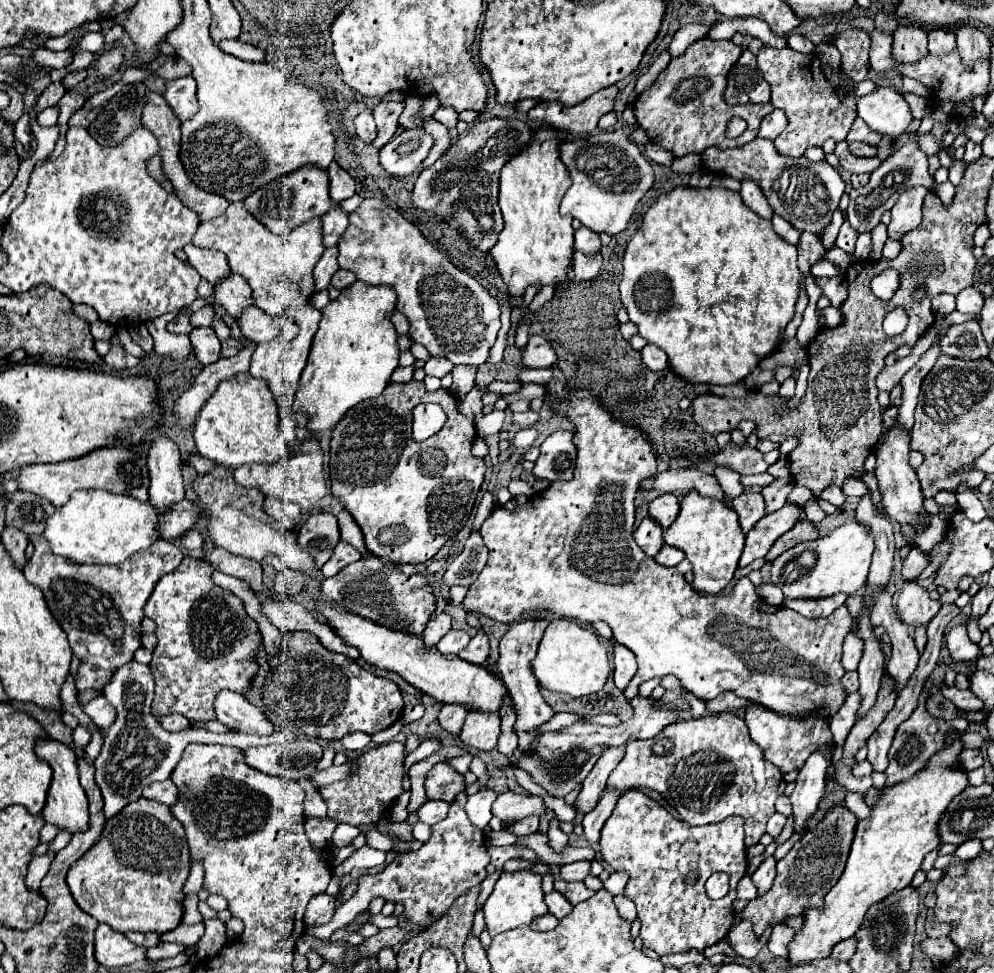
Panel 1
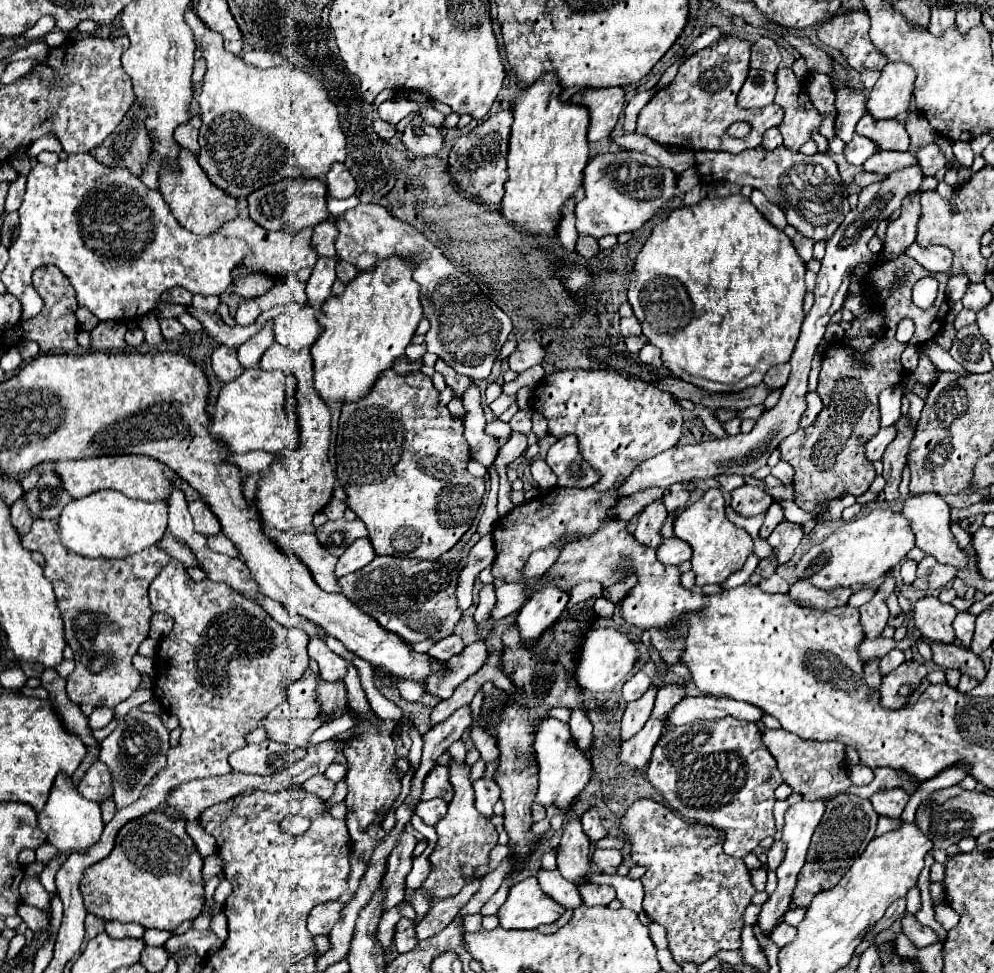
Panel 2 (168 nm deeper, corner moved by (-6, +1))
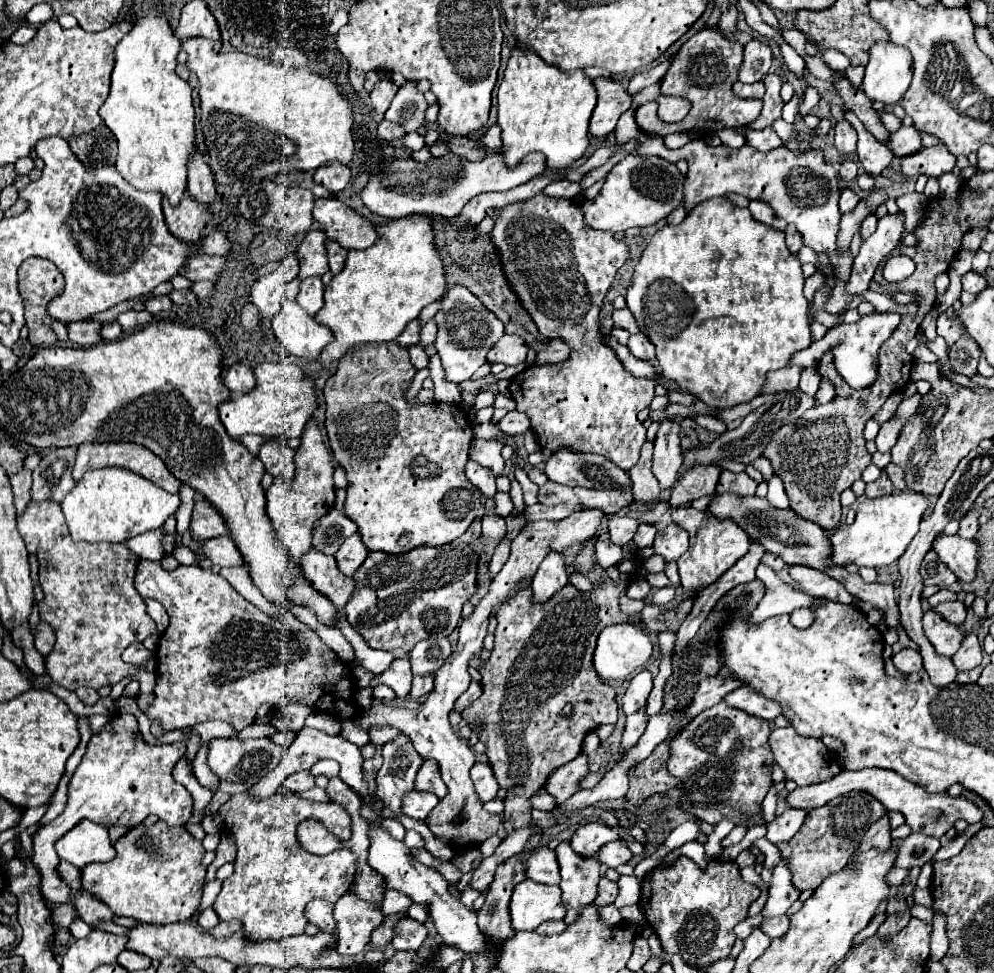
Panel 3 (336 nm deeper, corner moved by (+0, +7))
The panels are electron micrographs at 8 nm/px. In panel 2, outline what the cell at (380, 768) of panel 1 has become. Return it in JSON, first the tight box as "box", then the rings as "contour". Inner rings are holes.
{"box":[302,775,334,801],"contour":[[[316,775],[316,777],[308,779],[302,785],[302,789],[308,791],[308,793],[312,793],[312,795],[316,795],[316,797],[320,797],[322,801],[326,801],[326,799],[330,799],[334,795],[334,783],[328,781],[324,775]]]}

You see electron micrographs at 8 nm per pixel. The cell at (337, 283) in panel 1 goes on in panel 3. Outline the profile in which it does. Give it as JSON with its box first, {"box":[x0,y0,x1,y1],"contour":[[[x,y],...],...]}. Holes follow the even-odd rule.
{"box":[326,239,348,275],"contour":[[[328,239],[326,241],[326,249],[328,249],[328,265],[330,265],[330,273],[338,275],[346,263],[346,255],[348,251],[344,247],[340,247],[340,243]]]}

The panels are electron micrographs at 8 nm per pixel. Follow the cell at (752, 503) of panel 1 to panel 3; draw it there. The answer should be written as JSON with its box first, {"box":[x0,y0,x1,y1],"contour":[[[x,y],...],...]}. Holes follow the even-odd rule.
{"box":[716,471,758,497],"contour":[[[722,471],[716,493],[738,493],[742,497],[748,497],[748,495],[756,493],[756,485],[758,483],[752,477],[748,477],[746,473]]]}

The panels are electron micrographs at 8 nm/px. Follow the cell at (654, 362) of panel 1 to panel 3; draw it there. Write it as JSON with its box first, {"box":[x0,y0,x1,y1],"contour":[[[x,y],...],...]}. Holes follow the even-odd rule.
{"box":[628,333,656,361],"contour":[[[636,333],[636,335],[630,335],[628,339],[628,349],[632,351],[632,355],[636,355],[638,359],[644,359],[644,361],[652,361],[656,357],[656,347],[648,341],[646,335],[642,333]]]}

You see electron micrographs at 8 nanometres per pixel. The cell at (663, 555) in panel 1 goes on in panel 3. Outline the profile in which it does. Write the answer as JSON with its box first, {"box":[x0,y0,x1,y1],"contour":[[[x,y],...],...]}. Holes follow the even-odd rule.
{"box":[654,525,688,561],"contour":[[[668,525],[656,533],[654,553],[662,555],[666,561],[680,559],[688,549],[688,533],[678,525]]]}

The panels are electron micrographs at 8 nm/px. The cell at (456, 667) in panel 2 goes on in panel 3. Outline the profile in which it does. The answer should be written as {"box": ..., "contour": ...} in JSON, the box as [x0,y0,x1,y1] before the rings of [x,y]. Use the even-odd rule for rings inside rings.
{"box":[410,677,434,699],"contour":[[[414,677],[410,695],[412,695],[414,699],[418,699],[418,697],[422,697],[422,695],[428,695],[428,693],[432,691],[432,687],[434,687],[434,677]]]}

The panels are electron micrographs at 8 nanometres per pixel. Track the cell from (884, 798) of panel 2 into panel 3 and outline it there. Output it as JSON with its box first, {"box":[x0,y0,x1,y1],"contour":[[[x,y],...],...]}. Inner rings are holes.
{"box":[852,813,892,857],"contour":[[[884,813],[884,817],[880,817],[868,831],[866,835],[862,837],[862,843],[860,843],[860,849],[852,855],[856,857],[860,851],[866,851],[866,849],[872,849],[872,847],[878,847],[878,849],[888,849],[892,845],[892,837],[890,837],[890,817],[888,813]]]}

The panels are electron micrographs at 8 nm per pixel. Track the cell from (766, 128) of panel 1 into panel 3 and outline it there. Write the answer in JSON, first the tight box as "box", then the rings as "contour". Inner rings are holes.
{"box":[746,127,782,153],"contour":[[[766,127],[766,129],[760,129],[760,131],[752,131],[752,129],[746,129],[746,145],[766,153],[774,147],[780,147],[782,145],[782,139],[774,133],[772,127]]]}

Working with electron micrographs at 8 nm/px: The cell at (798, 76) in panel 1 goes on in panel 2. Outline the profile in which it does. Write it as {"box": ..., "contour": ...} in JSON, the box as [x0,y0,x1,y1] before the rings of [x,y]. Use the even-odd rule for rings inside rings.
{"box":[776,69,822,151],"contour":[[[792,69],[776,71],[776,103],[784,109],[784,119],[778,125],[784,147],[798,151],[810,139],[812,131],[820,129],[822,115],[814,109],[806,93],[806,79],[798,79]]]}

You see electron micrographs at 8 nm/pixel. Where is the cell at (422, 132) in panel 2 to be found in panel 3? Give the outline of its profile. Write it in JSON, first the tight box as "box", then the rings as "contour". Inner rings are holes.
{"box":[384,81,428,133],"contour":[[[412,81],[400,87],[390,109],[384,115],[388,121],[404,127],[408,133],[418,131],[418,127],[424,125],[424,113],[428,109],[428,103],[424,101],[422,93],[418,93],[414,87],[416,83]]]}

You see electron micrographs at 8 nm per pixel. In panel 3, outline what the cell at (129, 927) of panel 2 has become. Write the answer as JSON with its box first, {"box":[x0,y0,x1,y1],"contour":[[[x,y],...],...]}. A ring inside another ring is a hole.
{"box":[76,891,114,925],"contour":[[[82,891],[76,899],[76,911],[80,915],[80,919],[88,925],[96,925],[100,921],[112,921],[114,913],[110,911],[110,907],[106,907],[102,901],[94,899],[90,893]]]}

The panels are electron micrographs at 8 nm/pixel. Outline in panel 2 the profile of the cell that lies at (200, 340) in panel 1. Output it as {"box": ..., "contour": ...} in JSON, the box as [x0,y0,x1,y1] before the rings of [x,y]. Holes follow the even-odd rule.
{"box":[212,345,242,383],"contour":[[[220,345],[214,353],[212,353],[212,369],[214,373],[224,381],[224,383],[230,383],[234,381],[236,377],[242,375],[242,365],[238,361],[238,355],[236,355],[236,349],[234,347],[226,347],[226,345]]]}

